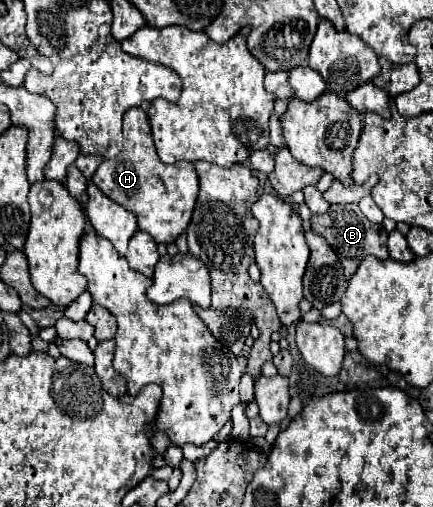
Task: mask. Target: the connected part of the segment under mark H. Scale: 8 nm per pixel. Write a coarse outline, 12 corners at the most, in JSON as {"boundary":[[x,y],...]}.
{"boundary":[[146,108],[92,182],[172,244],[198,196],[192,162],[162,164]]}

